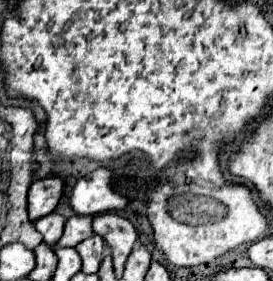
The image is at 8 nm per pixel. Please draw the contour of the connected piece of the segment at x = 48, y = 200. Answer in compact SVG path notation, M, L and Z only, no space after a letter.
M44 178L34 180L28 190L28 218L36 222L38 218L54 212L62 194L62 180L60 178Z

